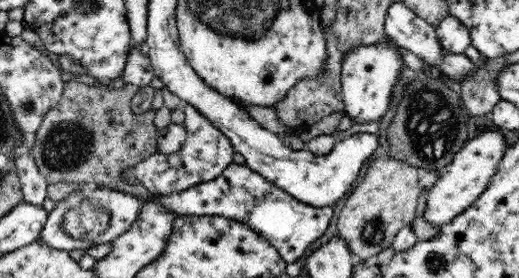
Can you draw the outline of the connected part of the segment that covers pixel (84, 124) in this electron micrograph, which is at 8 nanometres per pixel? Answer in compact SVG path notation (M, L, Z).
M66 79L60 102L44 115L35 132L36 141L29 150L44 180L48 184L97 185L131 194L142 201L150 200L148 190L139 184L124 184L120 176L124 168L157 152L156 108L142 114L131 109L132 98L138 90L139 87L130 83L114 89L109 85L93 86Z

